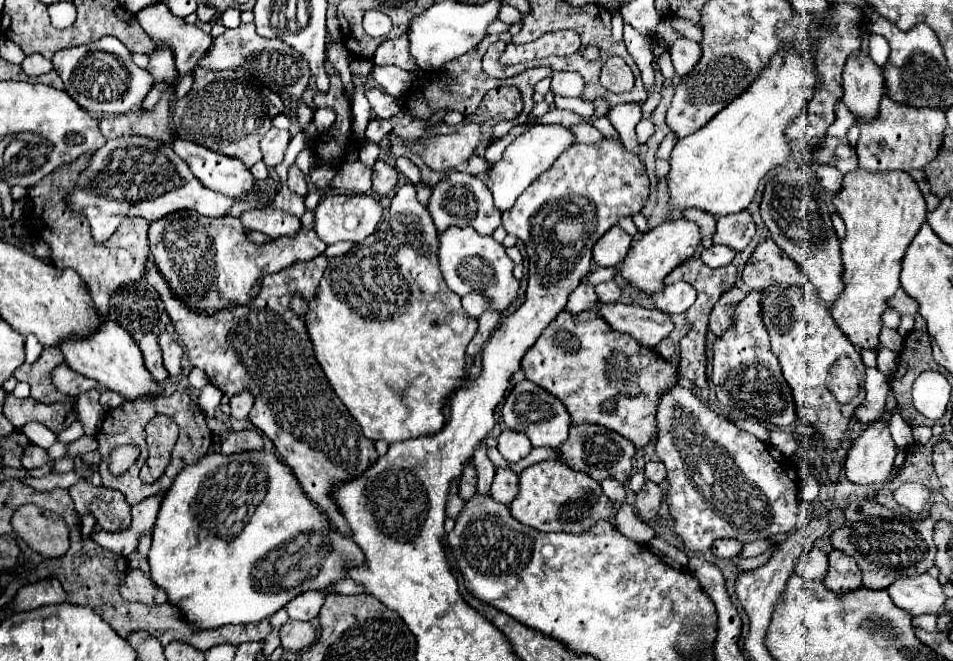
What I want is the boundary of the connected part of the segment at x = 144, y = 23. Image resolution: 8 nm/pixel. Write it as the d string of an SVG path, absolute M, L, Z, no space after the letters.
M155 2L155 4L149 4L145 6L143 10L139 10L137 14L137 22L141 24L141 28L149 34L149 38L155 42L155 44L161 44L161 46L171 46L173 50L173 58L175 58L175 68L179 74L187 74L189 70L195 68L197 60L209 50L211 46L211 36L205 34L199 26L189 26L185 20L177 18L171 14L169 6L165 2Z

